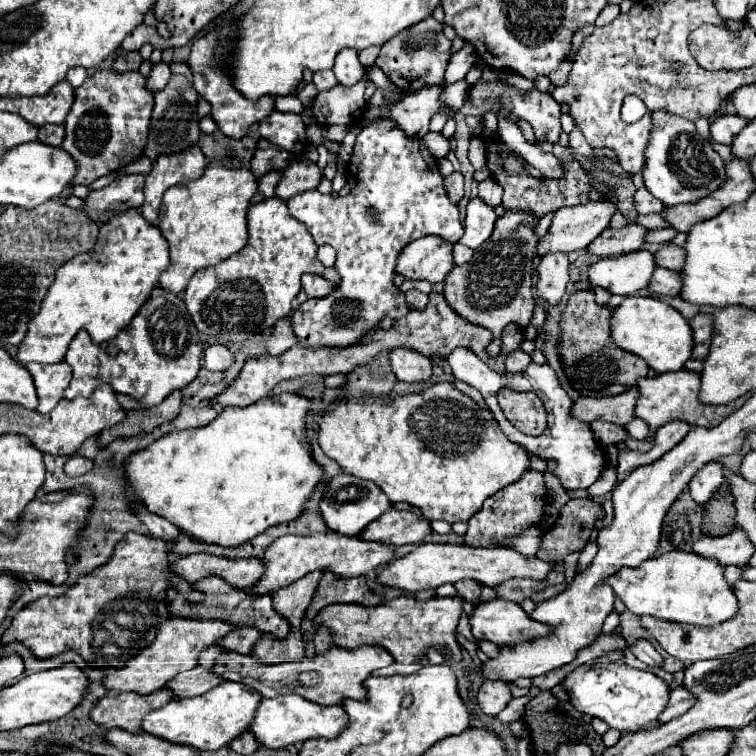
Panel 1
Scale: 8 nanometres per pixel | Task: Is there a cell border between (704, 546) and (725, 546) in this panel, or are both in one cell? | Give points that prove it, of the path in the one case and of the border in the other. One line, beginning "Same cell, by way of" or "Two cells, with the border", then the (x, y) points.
Same cell, by way of (715, 544)

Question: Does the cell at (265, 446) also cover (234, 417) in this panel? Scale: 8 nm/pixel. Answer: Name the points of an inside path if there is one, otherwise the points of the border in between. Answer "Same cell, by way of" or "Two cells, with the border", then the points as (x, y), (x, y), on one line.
Same cell, by way of (251, 431)

